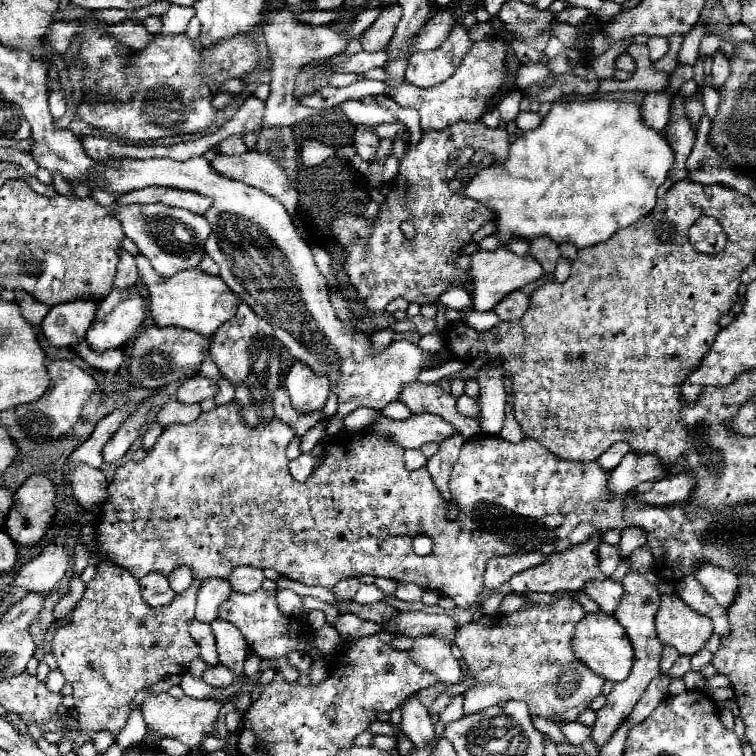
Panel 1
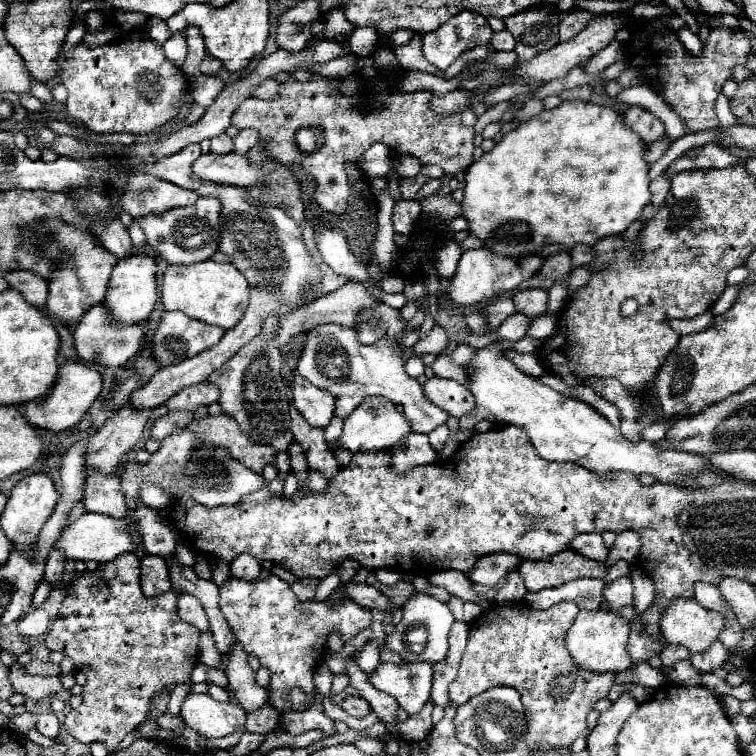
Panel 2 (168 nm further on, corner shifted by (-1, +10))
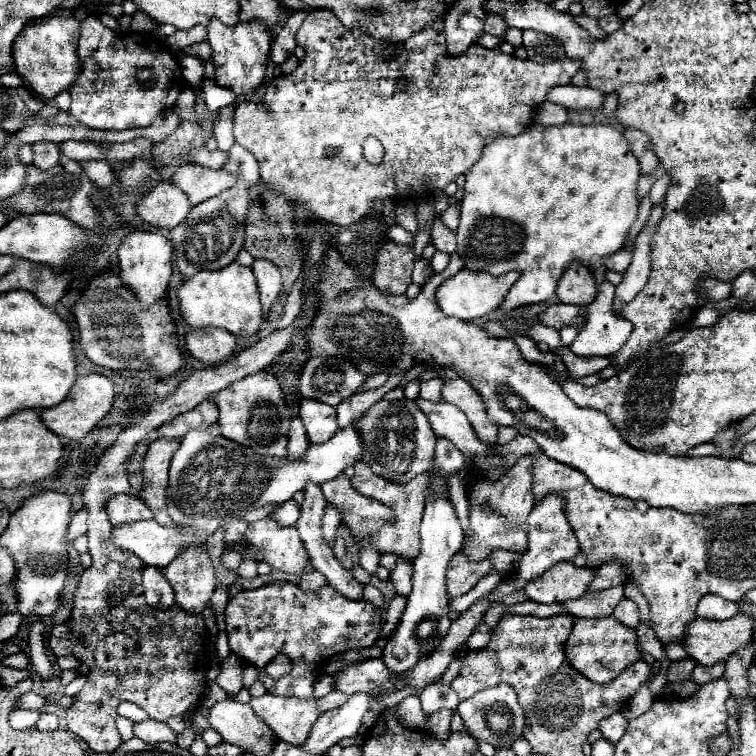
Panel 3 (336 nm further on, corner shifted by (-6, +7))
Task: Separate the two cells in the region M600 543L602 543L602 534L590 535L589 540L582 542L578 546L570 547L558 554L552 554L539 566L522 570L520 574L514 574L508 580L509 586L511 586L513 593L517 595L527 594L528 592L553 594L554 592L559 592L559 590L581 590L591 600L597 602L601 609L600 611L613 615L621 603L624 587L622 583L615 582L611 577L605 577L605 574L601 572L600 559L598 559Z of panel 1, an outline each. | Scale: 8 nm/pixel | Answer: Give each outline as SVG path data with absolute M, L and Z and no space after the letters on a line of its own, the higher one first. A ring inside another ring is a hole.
M602 534L590 535L589 540L582 542L578 546L570 547L558 554L552 554L539 566L522 570L520 574L514 574L508 580L509 586L511 586L513 593L517 595L527 594L528 592L553 594L554 592L559 592L559 590L583 591L586 583L602 582L602 580L606 579L605 574L600 570L600 559L598 559L600 543L602 543Z
M606 577L602 582L594 581L586 583L583 592L597 602L600 611L613 615L621 603L624 587L622 583L615 582L611 577Z

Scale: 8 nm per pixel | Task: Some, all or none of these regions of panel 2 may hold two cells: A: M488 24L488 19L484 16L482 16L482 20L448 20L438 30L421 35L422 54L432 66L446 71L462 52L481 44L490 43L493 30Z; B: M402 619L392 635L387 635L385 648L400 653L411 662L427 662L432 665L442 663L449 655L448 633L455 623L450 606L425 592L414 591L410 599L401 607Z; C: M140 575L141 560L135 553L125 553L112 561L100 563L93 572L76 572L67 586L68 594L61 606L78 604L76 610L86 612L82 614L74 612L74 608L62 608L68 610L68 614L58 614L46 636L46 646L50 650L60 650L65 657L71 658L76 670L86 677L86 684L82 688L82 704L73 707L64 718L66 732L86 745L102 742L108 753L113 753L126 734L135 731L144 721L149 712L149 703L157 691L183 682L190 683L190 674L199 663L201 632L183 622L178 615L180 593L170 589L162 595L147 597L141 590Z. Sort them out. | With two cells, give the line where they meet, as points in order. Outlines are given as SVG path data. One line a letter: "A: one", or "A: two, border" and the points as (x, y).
A: one
B: one
C: one

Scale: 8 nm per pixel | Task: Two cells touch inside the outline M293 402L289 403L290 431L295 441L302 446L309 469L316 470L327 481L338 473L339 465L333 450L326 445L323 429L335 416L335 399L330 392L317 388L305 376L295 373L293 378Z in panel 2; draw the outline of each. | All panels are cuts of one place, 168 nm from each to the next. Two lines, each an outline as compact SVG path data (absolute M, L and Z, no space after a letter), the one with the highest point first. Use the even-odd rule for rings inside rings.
M296 372L293 379L294 407L308 423L325 429L325 425L335 416L334 396L311 384L300 373Z
M289 403L290 431L295 441L302 446L309 469L316 470L327 481L338 473L339 465L333 450L326 445L323 428L311 425L304 416Z

